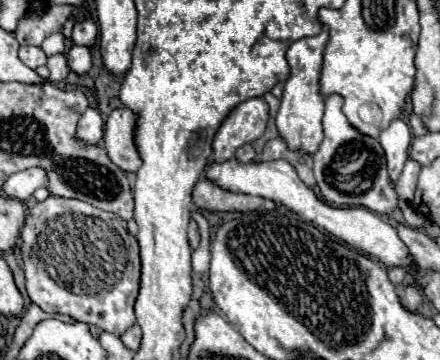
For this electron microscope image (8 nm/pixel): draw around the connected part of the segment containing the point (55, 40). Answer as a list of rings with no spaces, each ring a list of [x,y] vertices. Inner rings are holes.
[[[52,33],[48,39],[44,39],[44,43],[40,45],[44,49],[46,55],[56,55],[56,53],[64,53],[64,35],[62,33]]]

